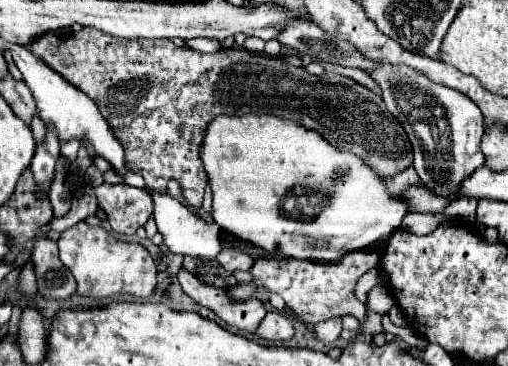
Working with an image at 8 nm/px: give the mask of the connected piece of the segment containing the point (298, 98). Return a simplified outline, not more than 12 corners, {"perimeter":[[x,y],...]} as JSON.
{"perimeter":[[95,28],[27,46],[101,110],[149,188],[199,208],[219,114],[273,114],[389,178],[379,94],[245,48]]}

